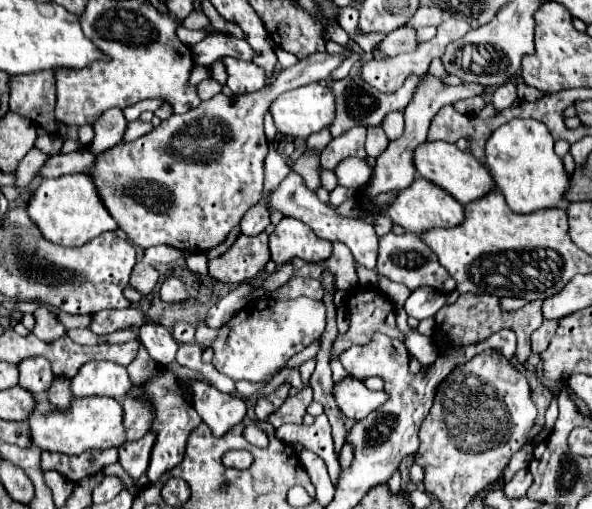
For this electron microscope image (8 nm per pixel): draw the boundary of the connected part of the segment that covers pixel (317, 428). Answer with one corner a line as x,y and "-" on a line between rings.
325,413
319,415
313,425
283,425
277,429
277,437
279,441
285,441
285,443
301,443
305,449
319,455
327,463
331,481
333,483
337,481
341,465
333,451
331,425

